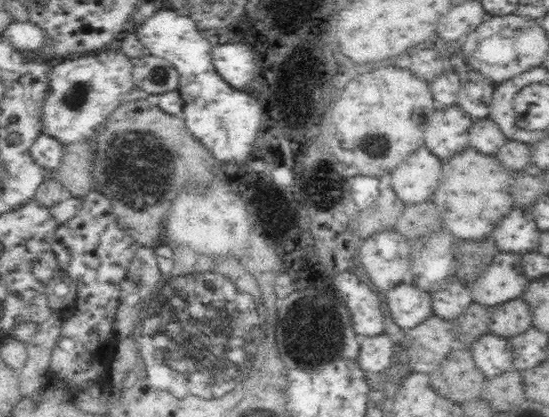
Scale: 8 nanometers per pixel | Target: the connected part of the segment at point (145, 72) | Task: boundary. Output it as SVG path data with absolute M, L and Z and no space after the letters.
M148 53L136 60L133 60L133 80L140 89L158 95L178 90L181 78L169 61Z

